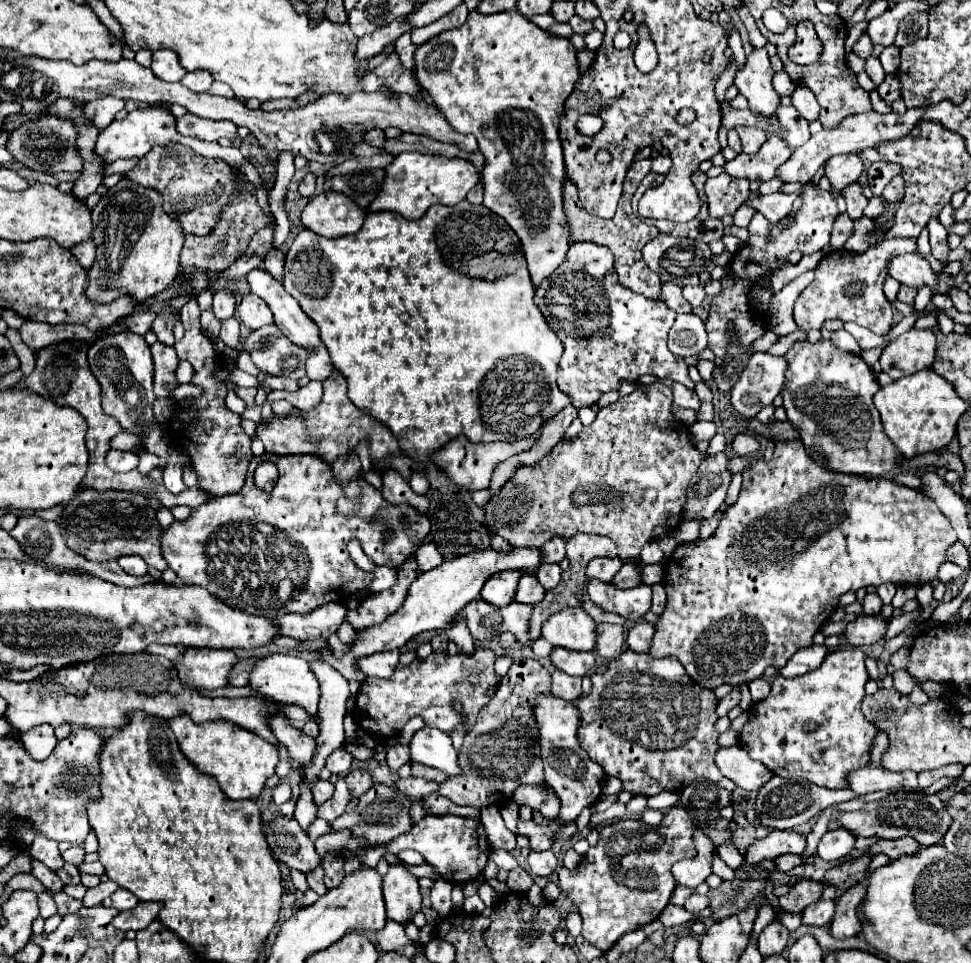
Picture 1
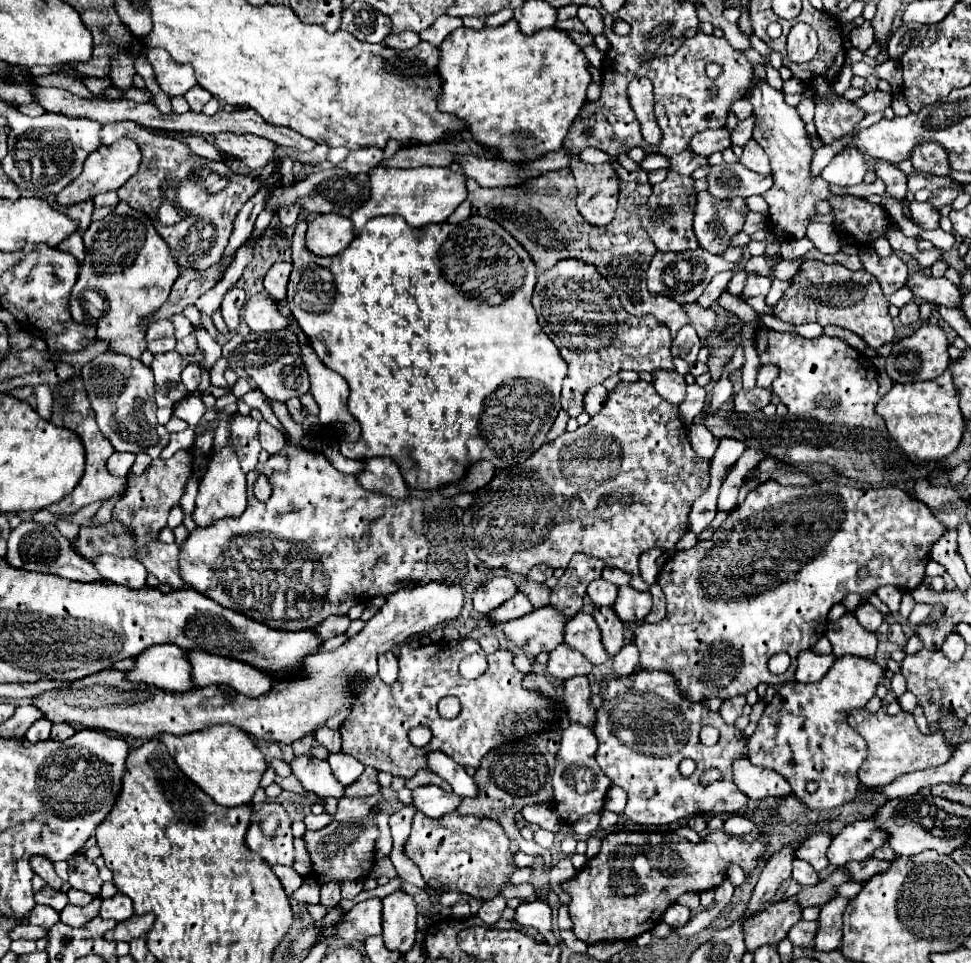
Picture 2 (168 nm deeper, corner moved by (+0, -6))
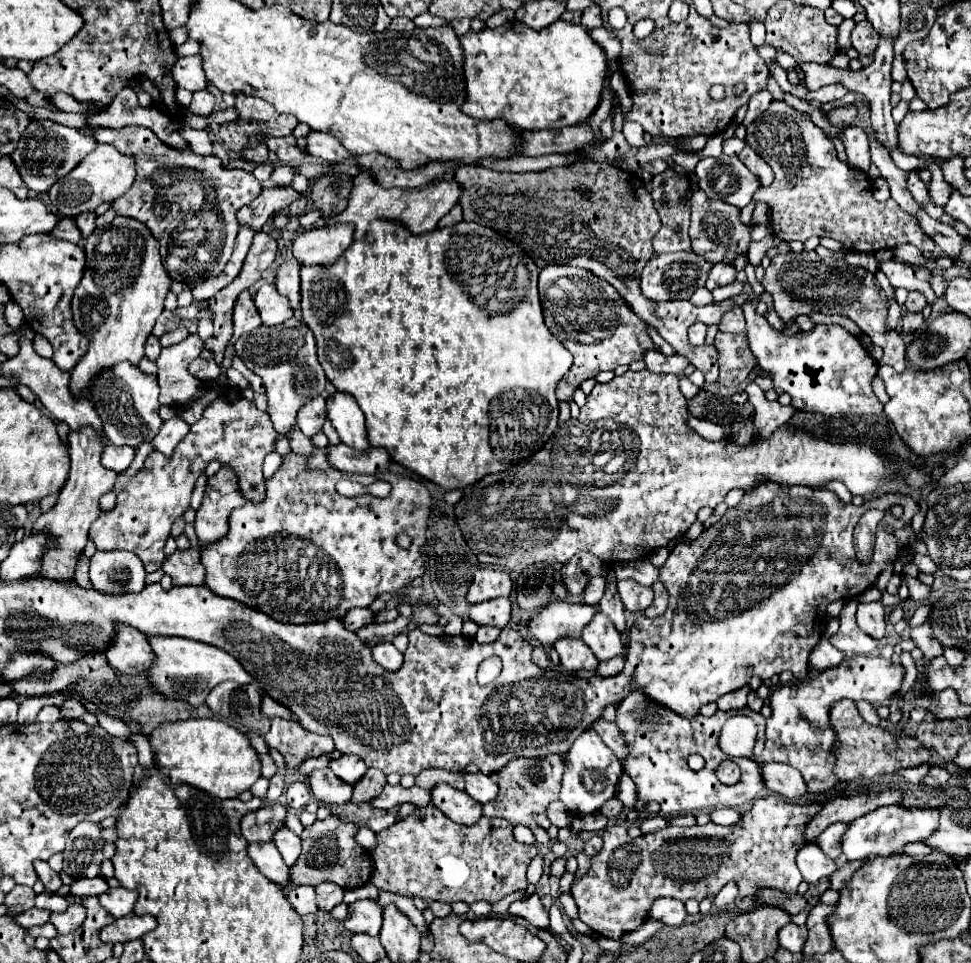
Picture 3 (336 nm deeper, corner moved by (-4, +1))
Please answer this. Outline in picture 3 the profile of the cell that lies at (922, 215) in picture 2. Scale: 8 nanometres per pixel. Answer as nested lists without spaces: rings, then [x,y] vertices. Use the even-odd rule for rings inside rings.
[[[909,171],[909,175],[907,175],[907,189],[909,189],[909,193],[913,195],[913,199],[915,199],[917,203],[925,203],[925,201],[931,199],[929,193],[927,193],[927,187],[925,187],[923,181],[919,179],[917,171]]]

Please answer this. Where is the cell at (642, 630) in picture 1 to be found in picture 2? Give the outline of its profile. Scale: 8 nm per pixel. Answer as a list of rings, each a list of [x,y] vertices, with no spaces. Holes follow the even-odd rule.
[[[631,642],[613,658],[615,676],[627,676],[627,674],[637,672],[637,662],[639,662],[637,646],[635,646],[635,642]]]

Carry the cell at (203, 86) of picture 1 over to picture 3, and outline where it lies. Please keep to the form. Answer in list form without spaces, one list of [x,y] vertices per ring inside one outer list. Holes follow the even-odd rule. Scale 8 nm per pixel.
[[[207,89],[193,93],[193,101],[191,101],[191,105],[189,105],[189,111],[191,111],[191,113],[207,117],[207,115],[213,113],[213,109],[215,109],[215,99],[213,99],[213,95],[211,95]]]

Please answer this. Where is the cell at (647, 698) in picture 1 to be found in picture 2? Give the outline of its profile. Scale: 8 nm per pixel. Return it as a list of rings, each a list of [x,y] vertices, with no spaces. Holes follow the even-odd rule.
[[[639,670],[625,678],[611,676],[605,682],[601,682],[599,694],[603,698],[603,706],[597,710],[597,726],[593,726],[595,736],[599,740],[595,760],[601,766],[601,770],[607,774],[607,778],[627,792],[629,798],[627,798],[627,808],[623,812],[627,820],[641,826],[661,826],[697,812],[705,812],[705,814],[737,812],[747,804],[749,798],[737,790],[731,776],[733,760],[747,756],[747,750],[745,750],[747,740],[743,738],[743,732],[735,730],[733,726],[727,726],[721,714],[709,710],[705,702],[689,700],[685,692],[681,692],[679,682],[677,678],[673,678],[673,674],[663,670]],[[707,724],[715,726],[721,732],[719,742],[709,748],[699,742],[699,730]],[[683,758],[691,758],[697,762],[697,770],[689,778],[679,774],[679,762]],[[711,768],[717,768],[723,774],[723,778],[703,788],[699,784],[699,776]]]

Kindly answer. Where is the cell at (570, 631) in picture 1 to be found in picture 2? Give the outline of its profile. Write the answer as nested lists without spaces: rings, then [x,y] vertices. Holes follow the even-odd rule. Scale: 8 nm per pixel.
[[[575,614],[565,624],[565,644],[573,650],[579,650],[591,664],[603,664],[609,656],[601,644],[599,628],[591,614]]]

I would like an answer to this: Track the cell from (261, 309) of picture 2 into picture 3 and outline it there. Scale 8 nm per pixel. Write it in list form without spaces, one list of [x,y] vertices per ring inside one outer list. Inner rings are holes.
[[[261,285],[255,297],[255,305],[261,313],[263,325],[275,327],[277,323],[285,323],[285,319],[293,317],[293,309],[289,305],[289,299],[285,299],[275,285]]]

